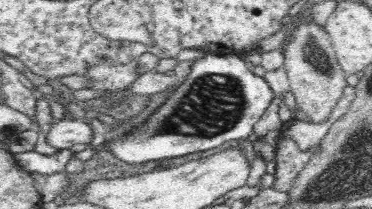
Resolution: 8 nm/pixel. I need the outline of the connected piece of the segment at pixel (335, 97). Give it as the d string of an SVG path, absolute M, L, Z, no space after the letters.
M302 17L295 25L296 28L290 32L290 40L280 48L283 69L298 108L310 117L310 122L322 122L334 108L338 108L336 102L340 100L343 88L348 85L348 74L342 70L325 28L316 23L314 17Z

